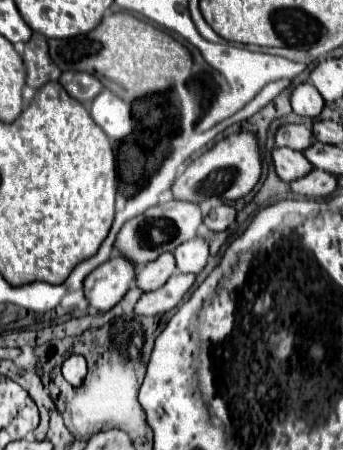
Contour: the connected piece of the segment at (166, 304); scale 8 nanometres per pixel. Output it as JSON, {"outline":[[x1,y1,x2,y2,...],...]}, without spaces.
{"outline":[[173,274,167,280,167,284,161,286,159,290,145,292,135,306,135,312,141,316,153,316,153,314,165,314,173,310,189,292,195,278,197,278,195,274]]}

